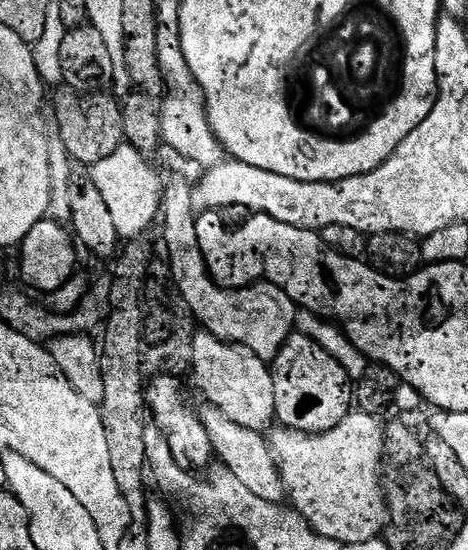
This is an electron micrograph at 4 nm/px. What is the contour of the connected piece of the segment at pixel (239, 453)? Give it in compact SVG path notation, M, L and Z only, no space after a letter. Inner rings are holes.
M205 405L203 409L199 411L199 416L212 441L215 457L230 472L234 472L234 475L238 476L239 482L243 483L249 491L266 501L283 503L286 495L282 476L272 455L272 449L268 447L267 437L261 431L242 428L242 424L234 424L234 420L230 420L230 416L226 416L218 408Z

